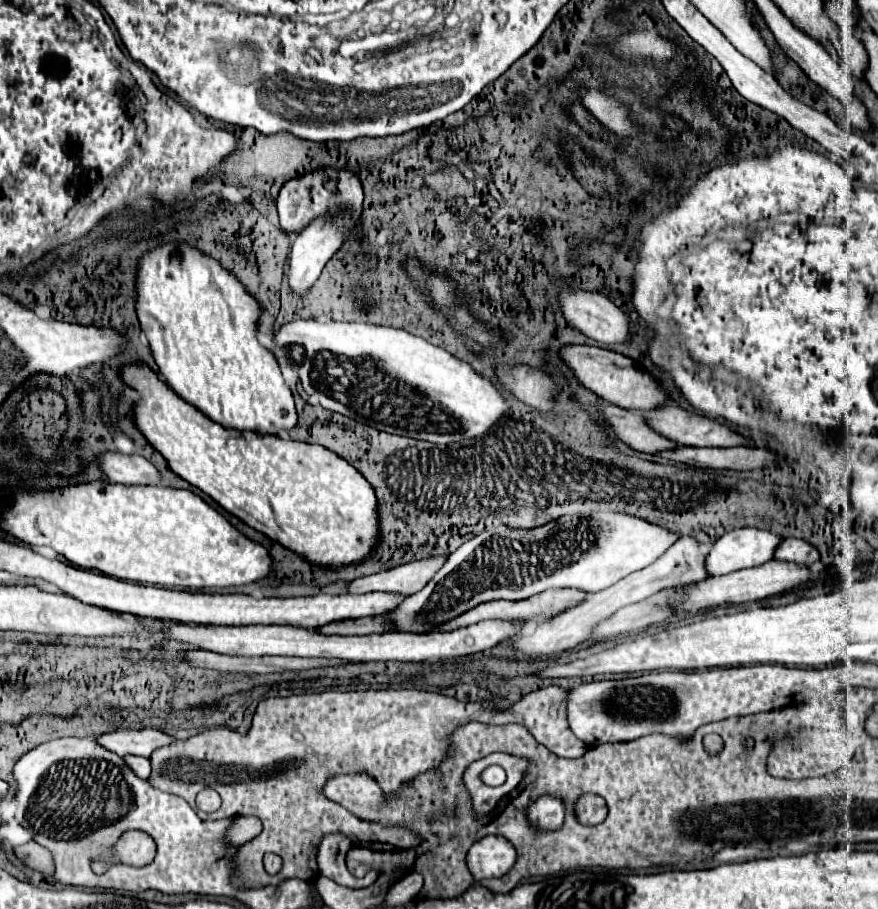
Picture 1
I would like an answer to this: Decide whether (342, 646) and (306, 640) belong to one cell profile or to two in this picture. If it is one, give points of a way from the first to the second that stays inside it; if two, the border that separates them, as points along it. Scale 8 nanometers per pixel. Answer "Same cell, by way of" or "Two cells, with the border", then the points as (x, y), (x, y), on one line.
Same cell, by way of (324, 646)

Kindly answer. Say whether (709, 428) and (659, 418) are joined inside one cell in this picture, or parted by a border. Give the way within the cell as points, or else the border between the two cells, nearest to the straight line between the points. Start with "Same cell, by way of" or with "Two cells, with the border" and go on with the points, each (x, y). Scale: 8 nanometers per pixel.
Same cell, by way of (684, 426)

